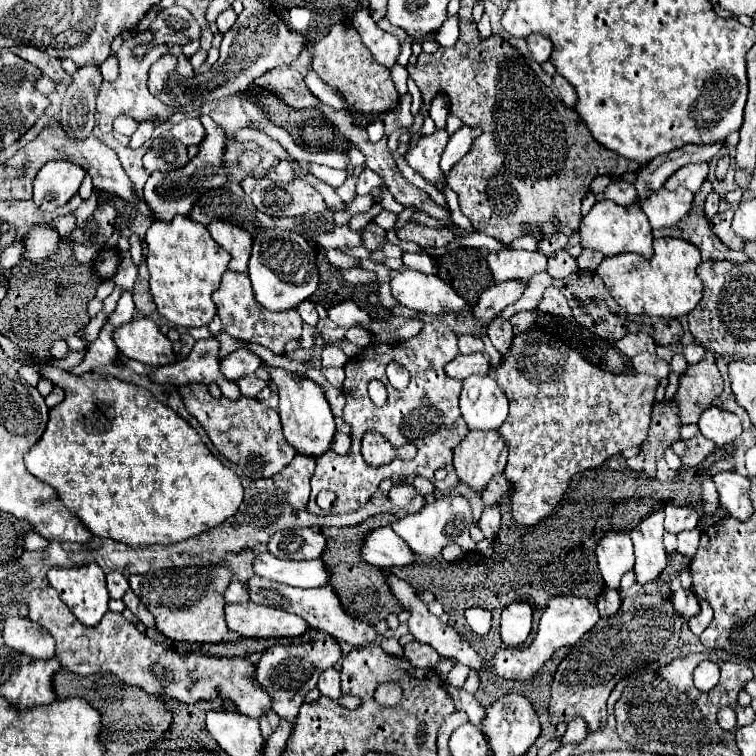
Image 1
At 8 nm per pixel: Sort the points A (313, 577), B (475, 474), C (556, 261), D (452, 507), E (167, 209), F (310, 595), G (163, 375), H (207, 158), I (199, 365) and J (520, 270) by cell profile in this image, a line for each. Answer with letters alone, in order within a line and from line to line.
A
B
C
D
E H
F
G I
J

